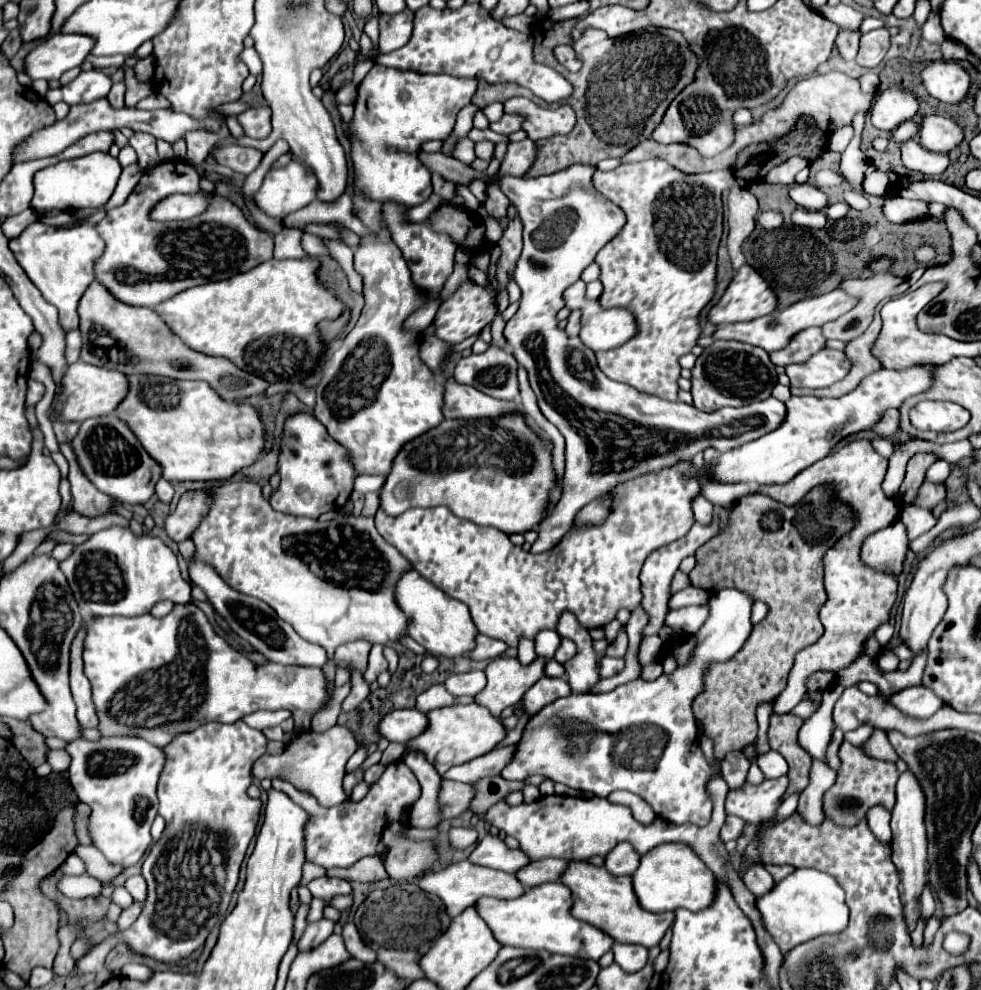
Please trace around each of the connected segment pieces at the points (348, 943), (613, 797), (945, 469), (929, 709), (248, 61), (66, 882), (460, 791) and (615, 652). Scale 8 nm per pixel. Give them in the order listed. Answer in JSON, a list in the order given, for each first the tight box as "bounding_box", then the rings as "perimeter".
[{"bounding_box":[342,920,376,962],"perimeter":[[[350,920],[344,924],[342,938],[344,938],[344,946],[346,946],[346,950],[350,952],[352,958],[362,960],[362,962],[376,962],[376,960],[374,960],[374,958],[376,958],[374,950],[370,950],[368,946],[364,946],[364,942],[362,942],[362,938],[360,938],[356,926],[354,926]]]},{"bounding_box":[608,792,656,822],"perimeter":[[[612,792],[612,794],[608,796],[608,800],[610,800],[610,802],[616,802],[616,804],[628,806],[640,822],[650,822],[650,820],[656,818],[656,814],[654,814],[654,810],[648,806],[648,802],[642,800],[642,798],[638,798],[636,794],[630,794],[630,792]]]},{"bounding_box":[926,458,951,482],"perimeter":[[[940,458],[926,472],[926,481],[945,482],[951,472],[951,464]]]},{"bounding_box":[888,684,944,718],"perimeter":[[[922,684],[914,686],[914,688],[906,688],[906,690],[898,692],[898,694],[894,694],[892,698],[888,698],[888,702],[892,702],[904,714],[916,716],[916,718],[928,718],[938,708],[944,706],[944,702],[934,694],[934,690],[930,690],[930,688],[922,686]]]},{"bounding_box":[240,48,262,76],"perimeter":[[[246,48],[246,50],[242,50],[240,60],[248,66],[250,74],[258,76],[258,74],[262,72],[262,62],[260,62],[260,58],[258,58],[258,54],[256,54],[256,50],[254,50],[254,48]]]},{"bounding_box":[58,874,102,898],"perimeter":[[[82,874],[82,876],[64,876],[58,882],[58,892],[62,892],[68,898],[86,898],[86,896],[98,896],[102,890],[102,882]]]},{"bounding_box":[438,780,474,818],"perimeter":[[[442,780],[438,792],[438,806],[442,818],[456,818],[468,810],[468,804],[474,796],[474,788],[462,782]]]},{"bounding_box":[606,626,628,657],"perimeter":[[[623,626],[618,634],[618,637],[616,638],[615,642],[608,646],[606,650],[606,656],[610,657],[624,657],[624,654],[626,653],[628,646],[628,637],[625,630],[625,627]]]}]

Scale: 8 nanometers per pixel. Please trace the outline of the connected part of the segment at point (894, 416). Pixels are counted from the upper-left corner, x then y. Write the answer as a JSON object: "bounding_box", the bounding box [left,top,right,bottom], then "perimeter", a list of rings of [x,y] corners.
{"bounding_box":[876,410,898,438],"perimeter":[[[886,410],[886,414],[882,414],[876,426],[878,426],[880,436],[886,436],[886,438],[894,436],[898,430],[898,410]]]}

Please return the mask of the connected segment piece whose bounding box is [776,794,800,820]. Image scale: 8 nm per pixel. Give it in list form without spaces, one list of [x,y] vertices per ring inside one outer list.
[[[790,794],[790,796],[782,802],[782,806],[778,808],[778,816],[776,816],[776,820],[784,820],[784,818],[790,816],[792,812],[796,812],[798,798],[800,798],[800,794]]]

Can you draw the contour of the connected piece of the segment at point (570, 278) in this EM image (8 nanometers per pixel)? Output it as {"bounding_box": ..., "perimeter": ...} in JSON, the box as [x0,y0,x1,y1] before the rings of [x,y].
{"bounding_box":[500,166,786,552],"perimeter":[[[572,166],[538,178],[502,178],[500,188],[516,206],[524,224],[524,250],[518,258],[514,280],[522,290],[516,314],[506,322],[504,336],[520,366],[528,370],[530,386],[538,396],[542,414],[566,438],[564,492],[556,508],[538,528],[538,540],[530,552],[546,552],[556,546],[570,530],[580,508],[616,484],[672,466],[708,446],[726,452],[734,446],[752,442],[776,430],[786,406],[774,396],[740,408],[700,412],[684,402],[668,402],[640,394],[628,384],[610,380],[598,366],[594,352],[580,338],[568,338],[558,328],[556,314],[564,308],[564,290],[580,280],[582,270],[594,260],[596,252],[610,242],[626,218],[624,212],[608,202],[592,186],[592,166]]]}

